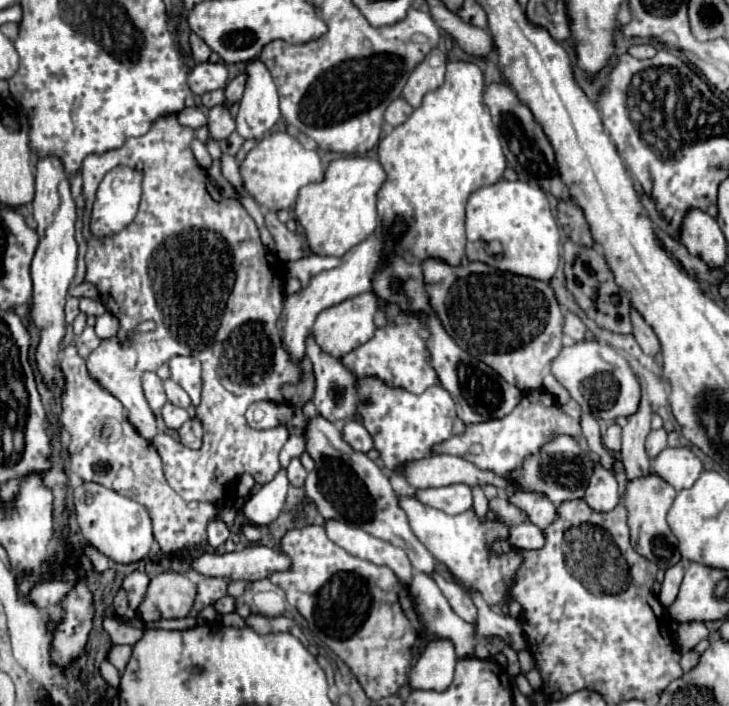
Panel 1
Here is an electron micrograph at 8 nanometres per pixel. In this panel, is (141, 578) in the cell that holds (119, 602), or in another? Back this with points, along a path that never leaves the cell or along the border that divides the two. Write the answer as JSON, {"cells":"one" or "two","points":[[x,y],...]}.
{"cells":"two","points":[[122,586],[126,590],[128,596],[129,608],[137,612]]}

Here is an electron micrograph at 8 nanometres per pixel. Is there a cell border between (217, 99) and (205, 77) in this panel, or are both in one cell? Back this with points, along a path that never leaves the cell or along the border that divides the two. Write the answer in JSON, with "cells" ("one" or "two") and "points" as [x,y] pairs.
{"cells":"two","points":[[198,99],[207,92],[223,89]]}

